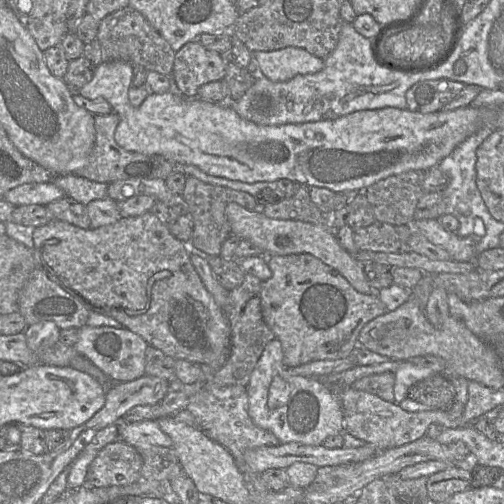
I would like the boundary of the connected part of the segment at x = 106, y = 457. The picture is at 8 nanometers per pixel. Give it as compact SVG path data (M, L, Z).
M114 441L101 449L86 473L86 484L91 487L126 486L138 482L141 479L143 459L138 450L123 442Z

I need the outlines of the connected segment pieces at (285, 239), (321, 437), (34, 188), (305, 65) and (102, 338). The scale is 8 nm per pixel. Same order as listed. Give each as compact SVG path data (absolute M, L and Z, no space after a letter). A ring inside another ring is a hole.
M228 203L225 215L231 233L241 240L248 240L259 247L265 256L286 256L307 253L320 259L340 273L351 286L360 293L369 294L374 290L370 287L364 274L364 263L348 253L338 242L335 231L325 225L315 225L297 220L280 220L266 217L261 212L248 211L237 203Z
M274 338L265 347L259 358L247 386L248 414L253 423L273 433L280 444L297 442L304 445L318 446L330 436L343 434L344 416L340 399L324 382L317 378L290 375L283 362L281 343ZM283 377L291 388L288 401L281 406L268 406L268 392L272 379Z
M52 182L28 183L20 185L7 193L2 198L15 207L24 205L48 205L66 197L66 193Z
M285 47L273 51L252 53L259 74L273 82L284 82L298 74L312 74L324 68L324 60L303 48Z
M109 326L80 328L78 341L74 345L76 351L89 359L104 372L114 383L136 380L145 375L145 352L148 343L129 329Z

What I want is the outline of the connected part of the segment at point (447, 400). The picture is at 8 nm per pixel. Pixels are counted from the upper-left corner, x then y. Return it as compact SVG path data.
M435 373L410 386L407 398L401 401L399 406L407 412L448 410L455 401L455 391L450 381L442 373Z

